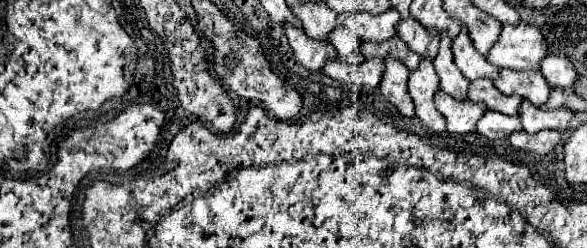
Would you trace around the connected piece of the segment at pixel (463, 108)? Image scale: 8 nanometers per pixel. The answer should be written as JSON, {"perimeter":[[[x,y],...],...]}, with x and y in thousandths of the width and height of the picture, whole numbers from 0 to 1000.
{"perimeter":[[[753,363],[743,371],[739,403],[743,403],[743,435],[760,476],[763,532],[770,532],[770,540],[807,532],[811,492],[828,452],[828,427],[821,427],[821,411],[801,411],[801,403],[780,411],[780,403],[767,395],[763,379],[756,379]]]}

